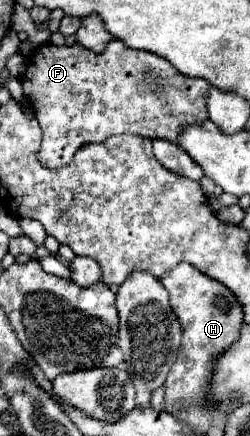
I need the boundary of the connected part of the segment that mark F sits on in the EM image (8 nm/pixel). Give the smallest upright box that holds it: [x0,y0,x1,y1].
[21,40,211,170]

